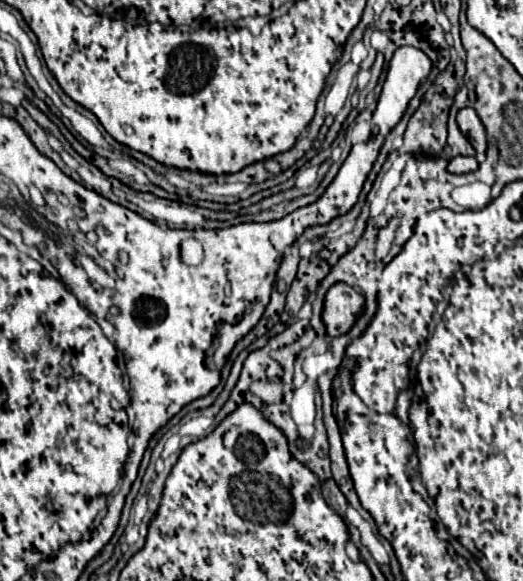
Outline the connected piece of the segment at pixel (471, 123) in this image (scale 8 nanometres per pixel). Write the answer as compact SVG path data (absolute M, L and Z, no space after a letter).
M473 108L459 110L457 124L459 124L463 136L473 144L473 148L477 152L485 152L487 150L487 132L485 132L485 126L481 124L477 112L473 112Z

